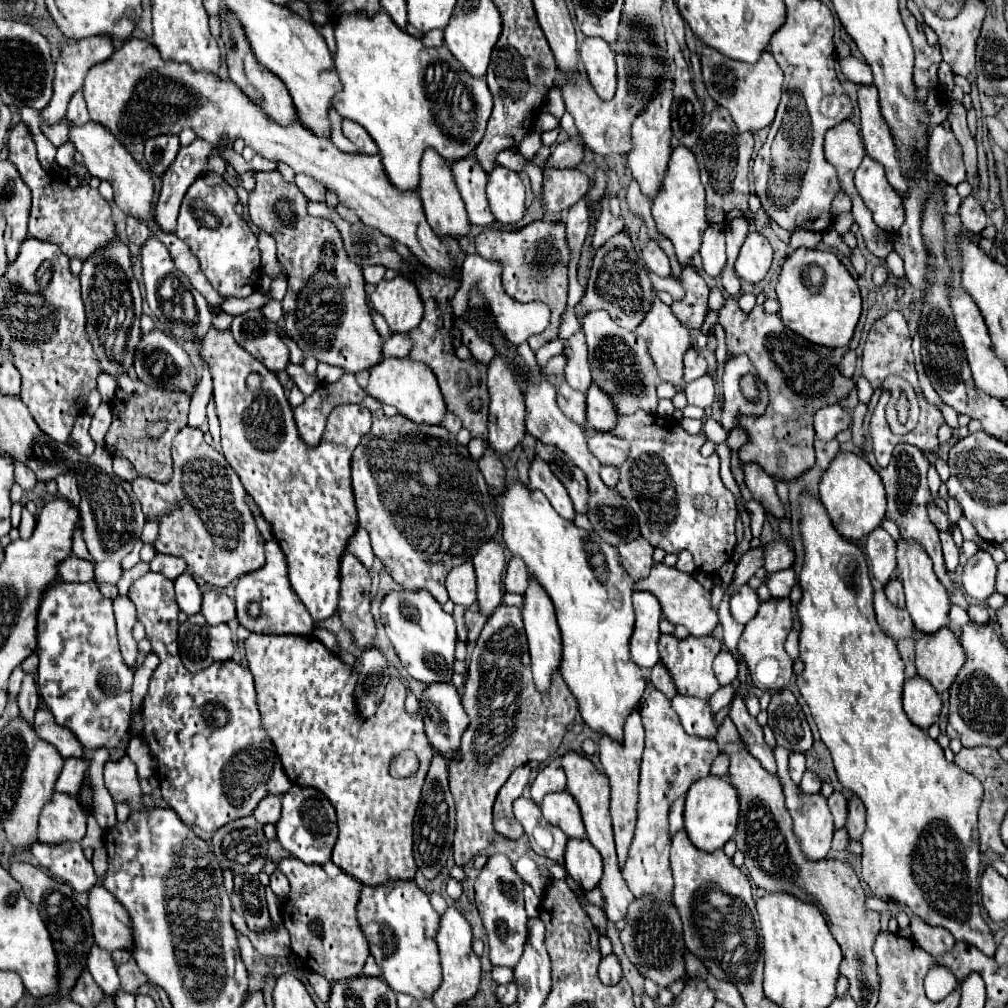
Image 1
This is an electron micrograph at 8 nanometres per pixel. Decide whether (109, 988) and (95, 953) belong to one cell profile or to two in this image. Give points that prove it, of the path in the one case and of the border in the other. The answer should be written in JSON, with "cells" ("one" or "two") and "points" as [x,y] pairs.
{"cells":"one","points":[[111,982]]}

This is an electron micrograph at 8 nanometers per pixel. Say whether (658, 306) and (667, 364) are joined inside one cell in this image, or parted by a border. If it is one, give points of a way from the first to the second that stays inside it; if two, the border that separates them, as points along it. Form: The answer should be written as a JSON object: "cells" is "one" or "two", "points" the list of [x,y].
{"cells":"one","points":[[672,354]]}

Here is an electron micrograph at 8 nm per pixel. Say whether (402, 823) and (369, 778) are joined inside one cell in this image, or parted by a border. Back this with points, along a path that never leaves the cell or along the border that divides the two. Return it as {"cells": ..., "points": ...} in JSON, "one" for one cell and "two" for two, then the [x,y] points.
{"cells":"one","points":[[400,816]]}

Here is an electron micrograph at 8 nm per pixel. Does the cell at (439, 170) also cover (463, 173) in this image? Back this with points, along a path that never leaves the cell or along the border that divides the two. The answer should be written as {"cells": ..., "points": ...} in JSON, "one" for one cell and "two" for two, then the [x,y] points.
{"cells":"two","points":[[449,163],[452,176],[464,201],[471,225]]}

